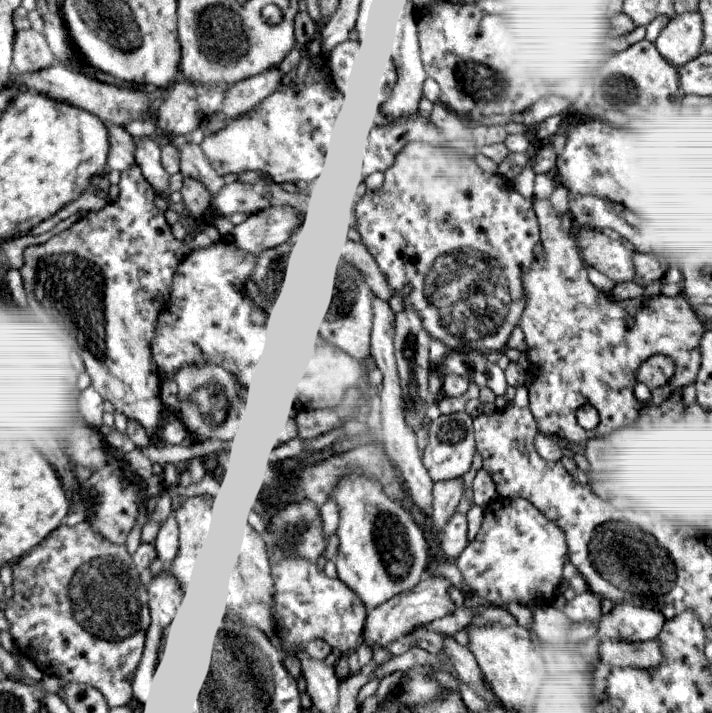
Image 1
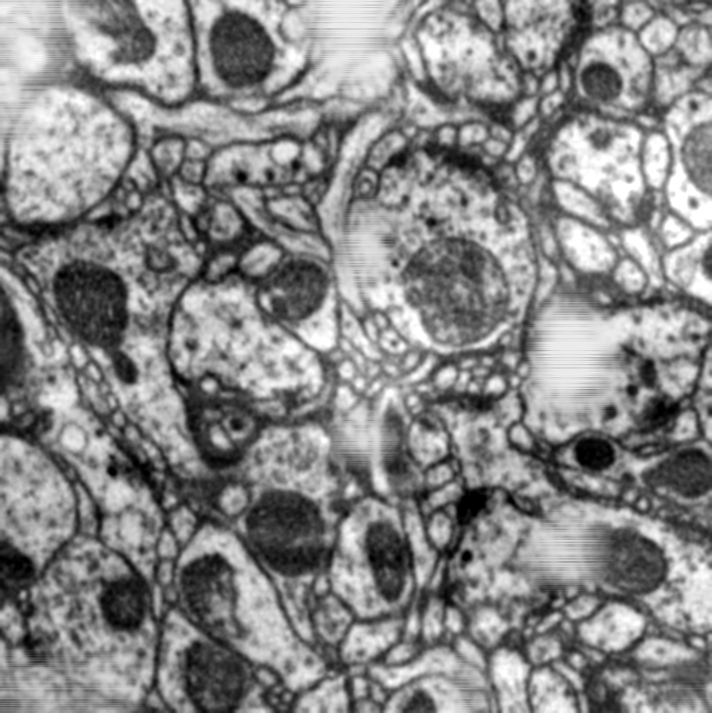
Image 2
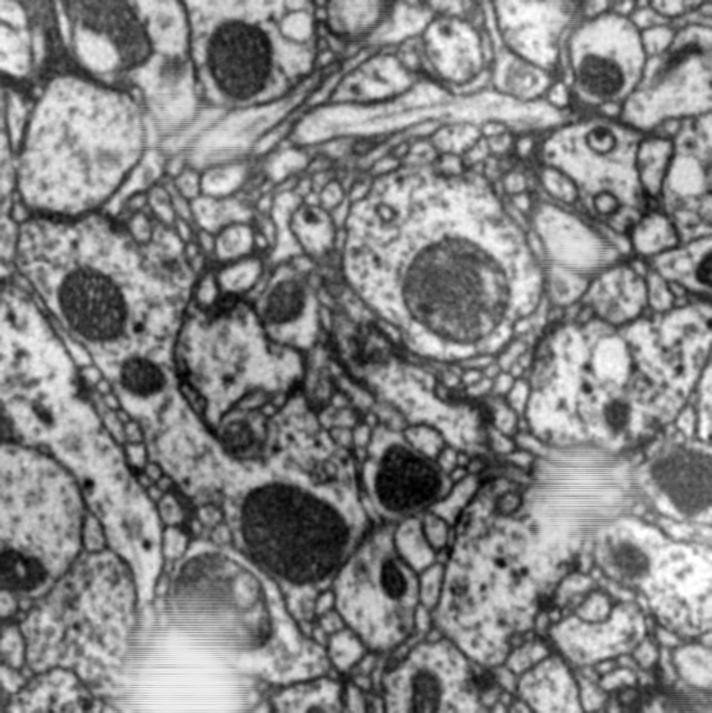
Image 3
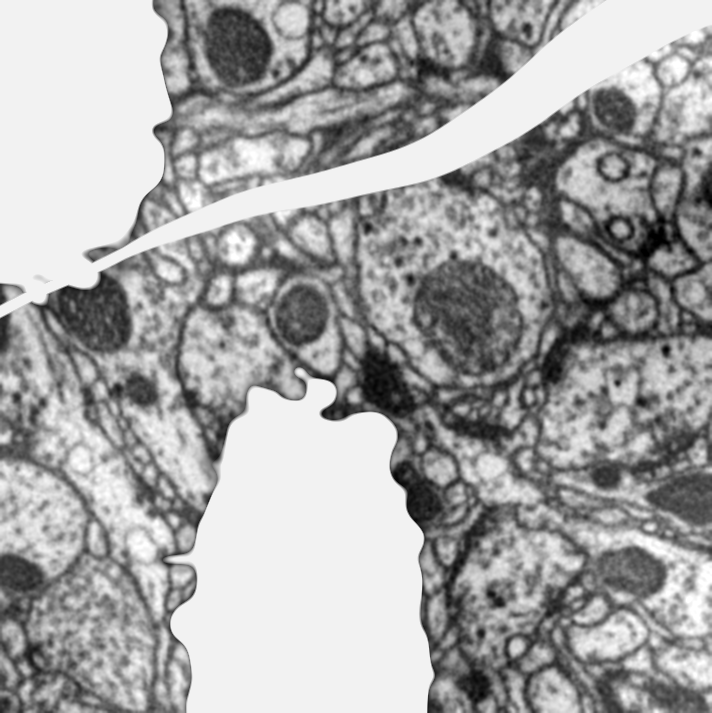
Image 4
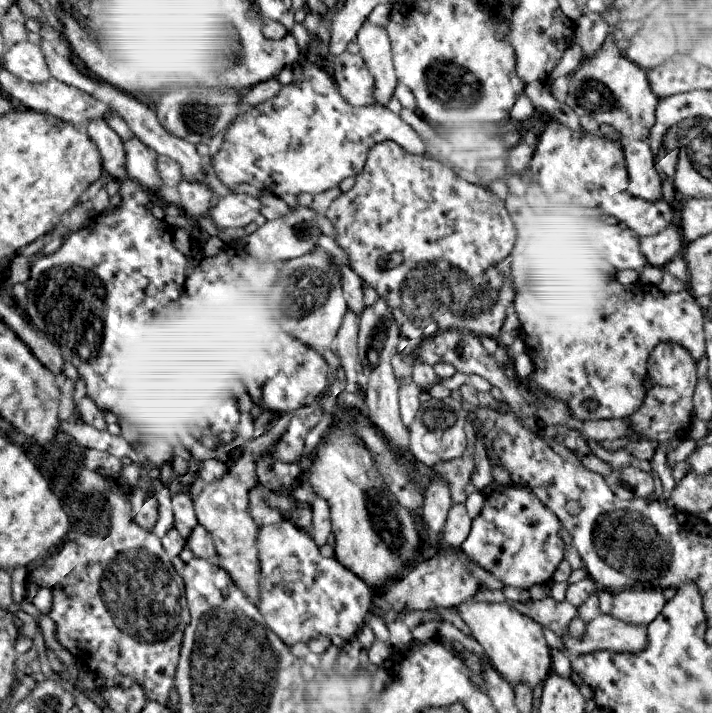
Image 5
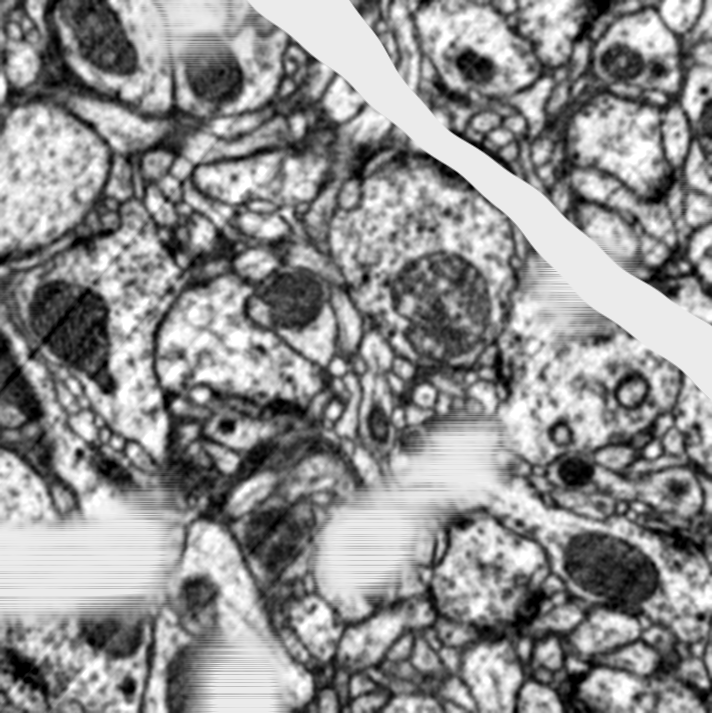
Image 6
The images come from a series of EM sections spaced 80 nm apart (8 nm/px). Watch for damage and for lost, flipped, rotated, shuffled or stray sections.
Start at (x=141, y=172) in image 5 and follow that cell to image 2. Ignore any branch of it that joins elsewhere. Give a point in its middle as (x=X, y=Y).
(x=191, y=199)

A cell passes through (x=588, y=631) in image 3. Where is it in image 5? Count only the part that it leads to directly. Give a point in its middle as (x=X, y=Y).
(x=638, y=607)

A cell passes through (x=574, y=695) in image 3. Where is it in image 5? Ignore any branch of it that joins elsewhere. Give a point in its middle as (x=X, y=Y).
(x=561, y=705)

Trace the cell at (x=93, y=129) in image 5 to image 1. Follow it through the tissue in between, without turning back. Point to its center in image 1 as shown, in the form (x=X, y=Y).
(x=122, y=158)

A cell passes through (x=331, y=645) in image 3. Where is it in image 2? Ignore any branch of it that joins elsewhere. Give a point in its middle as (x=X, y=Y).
(x=363, y=643)

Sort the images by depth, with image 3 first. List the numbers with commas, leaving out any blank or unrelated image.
3, 4, 2, 6, 1, 5

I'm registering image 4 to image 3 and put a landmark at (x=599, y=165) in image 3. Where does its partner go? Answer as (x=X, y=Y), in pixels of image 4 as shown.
(x=611, y=192)

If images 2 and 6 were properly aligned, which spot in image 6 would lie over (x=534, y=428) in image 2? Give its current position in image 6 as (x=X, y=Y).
(x=514, y=449)

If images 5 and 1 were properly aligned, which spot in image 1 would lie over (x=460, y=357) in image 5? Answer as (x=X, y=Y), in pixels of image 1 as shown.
(x=466, y=372)

